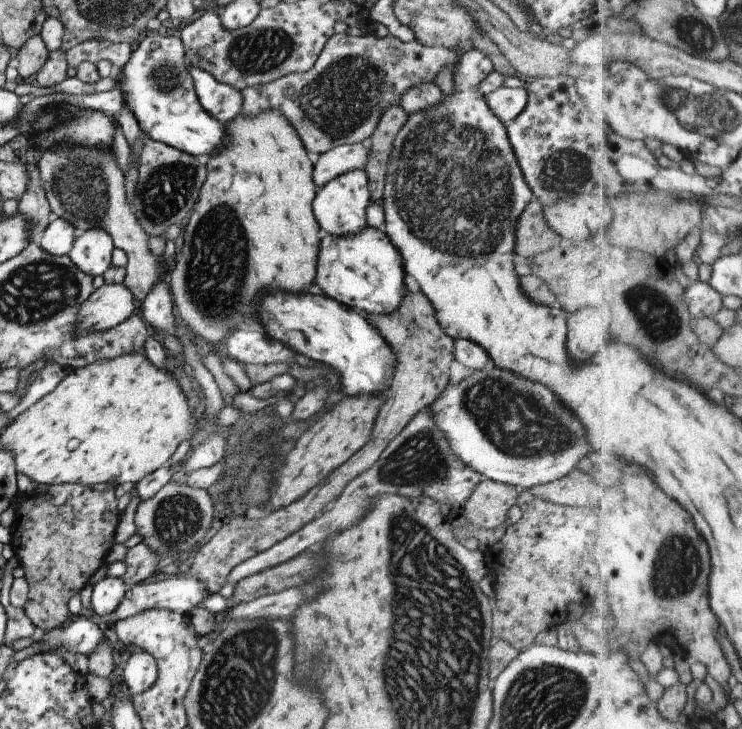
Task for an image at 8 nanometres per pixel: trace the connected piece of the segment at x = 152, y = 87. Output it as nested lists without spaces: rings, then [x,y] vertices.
[[[164,31],[149,32],[146,38],[138,44],[138,48],[132,52],[126,66],[121,71],[116,71],[115,75],[119,81],[117,88],[124,92],[124,106],[128,106],[132,110],[140,126],[140,131],[144,135],[154,141],[176,148],[176,150],[186,152],[194,158],[204,154],[212,156],[226,146],[226,125],[218,122],[201,106],[196,90],[194,90],[194,80],[192,80],[185,62],[184,46],[178,36],[169,35]]]

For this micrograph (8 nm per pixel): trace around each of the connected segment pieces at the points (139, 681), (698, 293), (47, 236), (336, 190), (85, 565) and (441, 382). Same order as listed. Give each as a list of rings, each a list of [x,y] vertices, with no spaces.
[[[144,651],[129,654],[122,676],[132,696],[150,690],[158,678],[156,659]]]
[[[694,281],[686,288],[684,300],[690,308],[693,317],[714,317],[724,306],[724,295],[720,294],[714,286],[709,283]]]
[[[53,217],[42,232],[38,244],[50,256],[64,256],[70,252],[75,240],[74,226],[70,226],[70,222]]]
[[[350,170],[330,180],[315,194],[312,204],[314,218],[318,226],[326,230],[331,237],[358,234],[360,230],[366,228],[366,209],[370,201],[368,177],[365,170]]]
[[[80,483],[36,485],[36,492],[31,496],[23,496],[20,504],[17,504],[10,545],[24,569],[25,580],[29,585],[28,601],[23,610],[35,627],[49,631],[64,626],[70,615],[68,600],[89,584],[95,572],[106,563],[105,556],[116,543],[115,530],[121,518],[114,495],[116,487],[116,483],[98,483],[93,486]]]
[[[408,291],[402,300],[402,306],[398,308],[400,308],[398,314],[368,315],[368,322],[382,334],[382,338],[388,342],[390,350],[394,352],[396,367],[391,386],[386,392],[387,400],[378,411],[371,439],[339,466],[340,470],[334,470],[326,478],[326,480],[342,480],[341,487],[345,487],[348,482],[366,472],[378,460],[386,446],[404,430],[412,417],[424,407],[432,405],[449,384],[450,362],[455,359],[455,339],[442,330],[432,303],[422,291]]]

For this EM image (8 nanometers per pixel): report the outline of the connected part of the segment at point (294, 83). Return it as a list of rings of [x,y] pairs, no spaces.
[[[373,32],[364,35],[334,34],[324,46],[316,60],[315,66],[304,73],[290,73],[262,86],[250,86],[240,91],[242,94],[244,118],[256,118],[266,110],[276,110],[290,122],[296,130],[306,152],[323,154],[336,146],[358,144],[369,140],[378,126],[386,108],[401,104],[402,94],[412,86],[420,86],[422,82],[436,82],[436,76],[443,68],[451,67],[454,73],[460,55],[455,50],[444,46],[423,46],[416,39],[402,42],[395,36],[377,38]]]

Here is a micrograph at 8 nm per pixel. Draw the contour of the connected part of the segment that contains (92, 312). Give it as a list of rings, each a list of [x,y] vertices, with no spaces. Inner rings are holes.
[[[104,284],[80,306],[76,332],[90,334],[118,326],[130,318],[133,298],[123,284]]]

